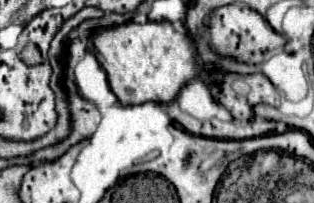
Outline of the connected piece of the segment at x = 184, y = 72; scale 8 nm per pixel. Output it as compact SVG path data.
M166 21L156 23L126 23L114 29L100 29L92 35L94 53L110 77L110 87L122 105L140 105L146 101L170 103L180 89L206 69L194 57L194 41L190 35L176 33Z

